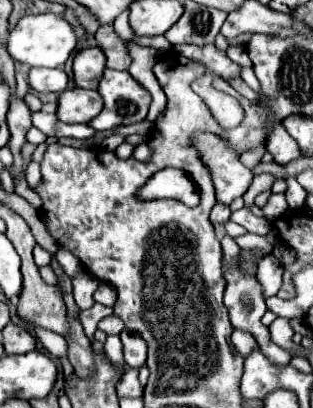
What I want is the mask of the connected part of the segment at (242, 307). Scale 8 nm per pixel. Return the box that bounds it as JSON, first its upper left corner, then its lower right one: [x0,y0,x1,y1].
[223,267,291,367]

